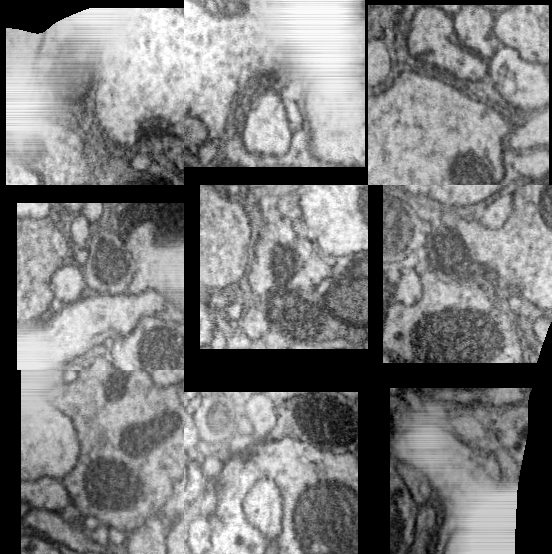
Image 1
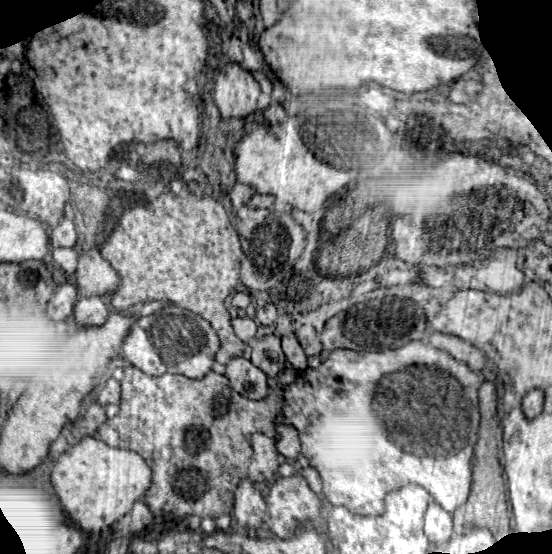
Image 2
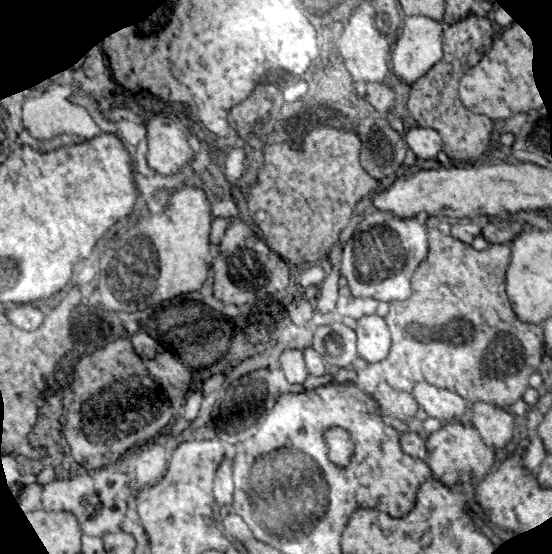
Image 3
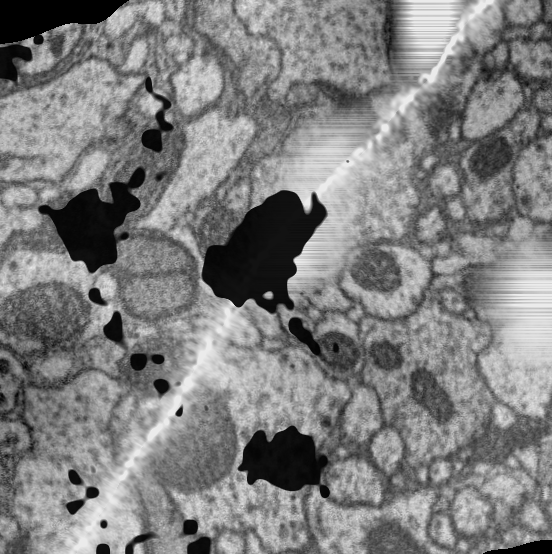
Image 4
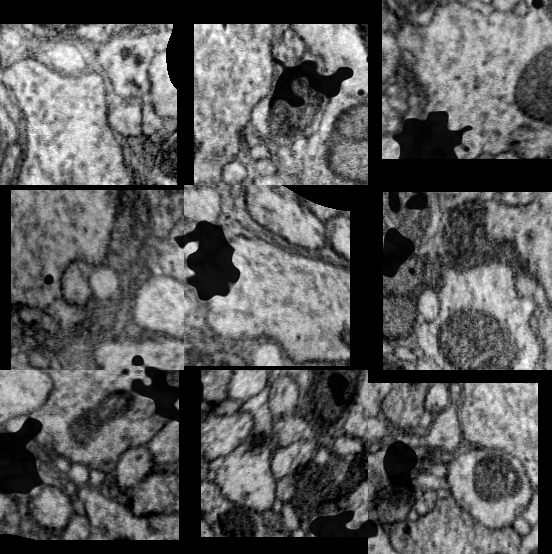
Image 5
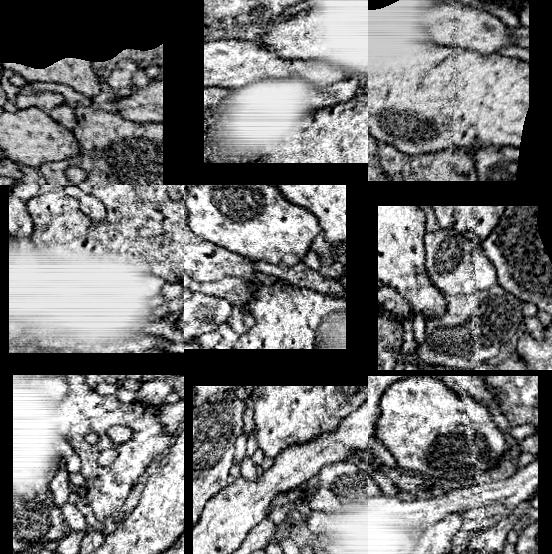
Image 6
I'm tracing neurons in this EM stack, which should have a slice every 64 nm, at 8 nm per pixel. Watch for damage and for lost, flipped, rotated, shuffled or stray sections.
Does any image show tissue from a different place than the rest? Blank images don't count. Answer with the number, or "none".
6

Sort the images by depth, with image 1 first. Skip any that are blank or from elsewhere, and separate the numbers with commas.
1, 3, 2, 5, 4

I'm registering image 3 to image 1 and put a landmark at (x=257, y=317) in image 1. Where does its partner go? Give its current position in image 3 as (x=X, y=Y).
(x=296, y=304)

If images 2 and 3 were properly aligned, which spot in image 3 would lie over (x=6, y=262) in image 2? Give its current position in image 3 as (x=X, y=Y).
(x=432, y=64)

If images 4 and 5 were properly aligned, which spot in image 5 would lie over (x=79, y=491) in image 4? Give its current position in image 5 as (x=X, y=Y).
(x=62, y=172)

